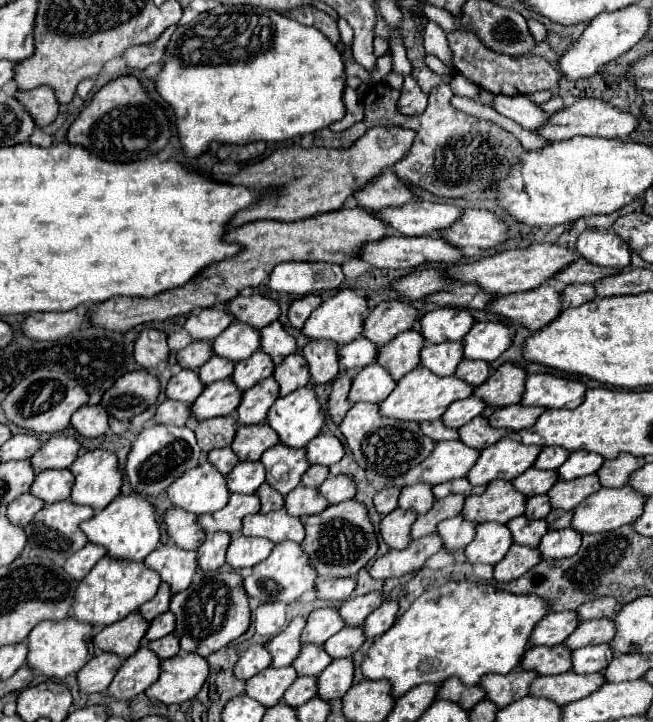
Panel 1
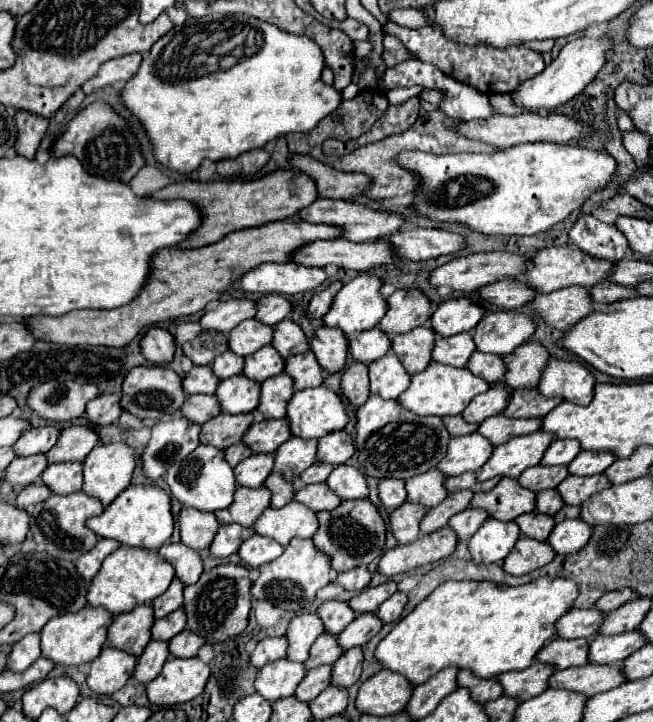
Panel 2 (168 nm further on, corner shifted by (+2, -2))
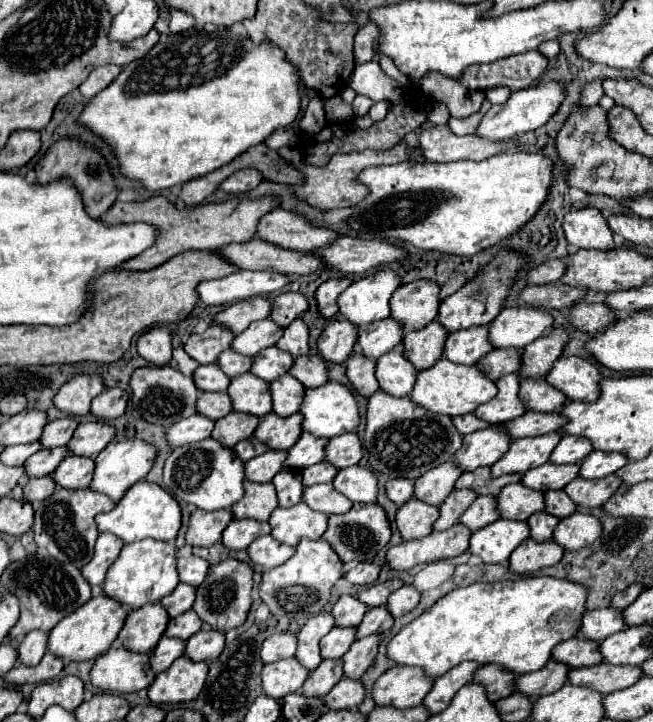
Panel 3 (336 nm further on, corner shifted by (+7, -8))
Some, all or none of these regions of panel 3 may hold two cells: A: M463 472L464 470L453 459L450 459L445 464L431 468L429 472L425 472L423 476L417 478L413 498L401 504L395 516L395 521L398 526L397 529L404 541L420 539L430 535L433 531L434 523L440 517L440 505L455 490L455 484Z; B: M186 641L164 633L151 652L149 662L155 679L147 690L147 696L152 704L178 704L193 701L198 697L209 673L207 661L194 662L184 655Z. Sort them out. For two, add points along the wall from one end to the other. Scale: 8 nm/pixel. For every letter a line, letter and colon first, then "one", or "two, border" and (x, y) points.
A: two, border (413, 497), (426, 501), (439, 506)
B: two, border (183, 655), (180, 655), (168, 667), (155, 675)

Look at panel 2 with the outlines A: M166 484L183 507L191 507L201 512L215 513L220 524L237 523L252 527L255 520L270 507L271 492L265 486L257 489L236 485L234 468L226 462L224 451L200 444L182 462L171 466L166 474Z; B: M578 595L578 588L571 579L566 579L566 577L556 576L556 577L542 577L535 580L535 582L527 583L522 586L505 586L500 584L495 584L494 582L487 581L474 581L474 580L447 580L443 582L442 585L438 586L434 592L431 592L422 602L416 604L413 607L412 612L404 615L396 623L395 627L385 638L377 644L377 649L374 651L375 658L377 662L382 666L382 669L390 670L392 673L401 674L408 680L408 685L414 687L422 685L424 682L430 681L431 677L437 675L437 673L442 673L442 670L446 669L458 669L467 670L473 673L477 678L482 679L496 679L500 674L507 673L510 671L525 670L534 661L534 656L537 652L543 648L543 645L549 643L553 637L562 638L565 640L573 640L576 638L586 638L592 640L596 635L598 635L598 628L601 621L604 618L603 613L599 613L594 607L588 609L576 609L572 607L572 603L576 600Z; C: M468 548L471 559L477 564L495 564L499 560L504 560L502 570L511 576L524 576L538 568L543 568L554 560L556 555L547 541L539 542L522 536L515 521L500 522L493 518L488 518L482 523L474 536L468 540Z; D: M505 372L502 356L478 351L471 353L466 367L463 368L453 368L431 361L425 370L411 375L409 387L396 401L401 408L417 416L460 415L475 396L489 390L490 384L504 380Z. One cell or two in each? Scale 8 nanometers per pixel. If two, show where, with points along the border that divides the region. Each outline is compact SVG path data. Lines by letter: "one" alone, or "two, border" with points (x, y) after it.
A: two, border (238, 486), (234, 490), (232, 501), (228, 506), (214, 512)
B: two, border (571, 606), (554, 623), (555, 636)
C: two, border (520, 534), (512, 547), (504, 559)
D: two, border (465, 368), (477, 375), (489, 384)

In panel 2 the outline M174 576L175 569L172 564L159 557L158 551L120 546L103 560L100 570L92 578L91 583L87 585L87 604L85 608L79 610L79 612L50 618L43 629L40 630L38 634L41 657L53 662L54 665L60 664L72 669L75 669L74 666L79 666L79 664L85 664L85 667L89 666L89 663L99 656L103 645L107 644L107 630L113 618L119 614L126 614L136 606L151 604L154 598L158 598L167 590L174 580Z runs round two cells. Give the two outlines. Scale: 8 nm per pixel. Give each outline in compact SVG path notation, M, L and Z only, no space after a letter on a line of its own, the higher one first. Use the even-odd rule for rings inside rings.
M120 546L120 548L117 548L115 552L103 560L100 570L92 578L91 583L87 585L86 605L92 606L92 608L101 607L114 617L119 614L126 614L136 608L136 606L151 604L154 598L158 598L167 590L174 580L174 576L175 569L172 564L159 557L158 551Z
M87 605L79 612L50 618L38 633L41 657L53 662L54 665L60 664L72 669L75 669L74 666L79 666L79 664L85 664L85 667L89 666L89 663L99 656L103 645L107 644L107 630L113 618L114 616L108 614L105 609L92 608Z

